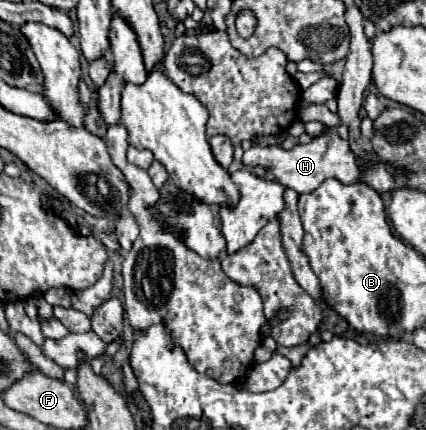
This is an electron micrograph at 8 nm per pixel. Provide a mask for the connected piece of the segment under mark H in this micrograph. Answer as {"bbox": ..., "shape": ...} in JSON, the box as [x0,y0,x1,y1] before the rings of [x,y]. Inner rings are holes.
{"bbox":[243,133,397,193],"shape":[[[325,133],[317,139],[313,139],[307,145],[295,145],[293,149],[285,151],[281,145],[273,145],[273,147],[251,147],[243,153],[243,165],[245,167],[265,167],[267,171],[271,171],[277,181],[289,189],[295,189],[297,193],[311,193],[315,191],[325,179],[335,177],[341,183],[355,183],[355,181],[363,181],[369,187],[373,187],[377,193],[385,193],[385,191],[393,191],[397,189],[395,177],[391,171],[387,171],[385,163],[377,161],[373,155],[365,157],[365,169],[357,167],[355,155],[349,147],[349,141],[341,139],[337,133]]]}

